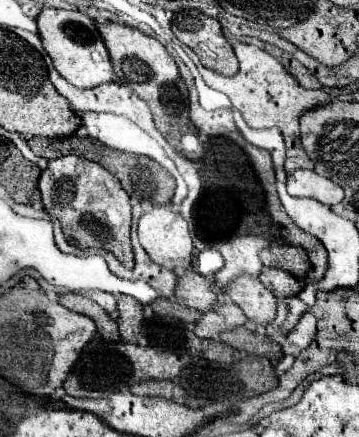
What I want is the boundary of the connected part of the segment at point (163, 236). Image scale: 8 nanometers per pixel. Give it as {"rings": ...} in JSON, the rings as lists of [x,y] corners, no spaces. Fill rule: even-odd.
{"rings":[[[153,206],[139,218],[139,242],[159,266],[167,266],[171,270],[187,270],[191,266],[193,242],[187,222],[179,212],[169,210],[169,206]]]}

